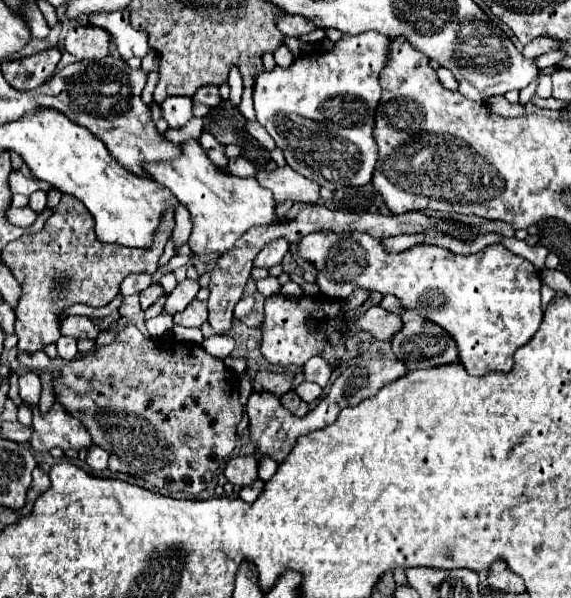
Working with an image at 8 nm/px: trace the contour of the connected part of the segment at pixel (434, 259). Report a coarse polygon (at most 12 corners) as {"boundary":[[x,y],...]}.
{"boundary":[[358,231],[298,251],[330,299],[398,297],[470,375],[508,373],[543,318],[540,273],[500,243],[388,255]]}

